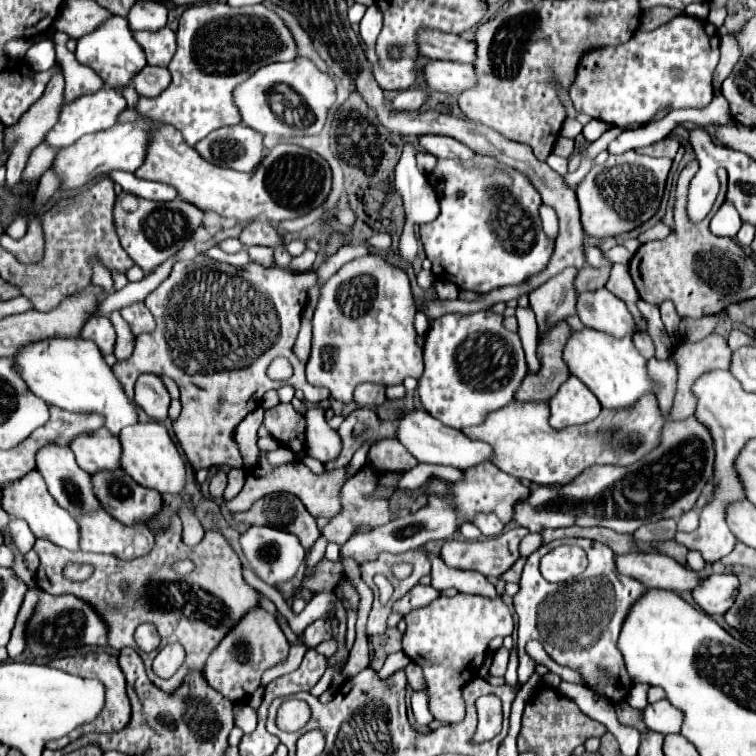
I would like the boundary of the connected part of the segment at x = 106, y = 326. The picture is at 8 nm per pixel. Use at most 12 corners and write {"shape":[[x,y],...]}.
{"shape":[[90,317],[80,337],[94,341],[102,355],[114,351],[116,331],[108,317]]}

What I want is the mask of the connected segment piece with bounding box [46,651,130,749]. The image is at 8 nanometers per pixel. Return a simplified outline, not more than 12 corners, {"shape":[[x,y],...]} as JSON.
{"shape":[[104,651],[52,659],[46,665],[106,689],[104,711],[64,739],[60,749],[90,731],[114,733],[130,721],[126,679],[118,659]]}

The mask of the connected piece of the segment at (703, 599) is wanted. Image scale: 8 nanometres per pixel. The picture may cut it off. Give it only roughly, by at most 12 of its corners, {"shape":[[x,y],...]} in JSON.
{"shape":[[734,573],[710,575],[692,591],[708,615],[724,615],[738,589]]}

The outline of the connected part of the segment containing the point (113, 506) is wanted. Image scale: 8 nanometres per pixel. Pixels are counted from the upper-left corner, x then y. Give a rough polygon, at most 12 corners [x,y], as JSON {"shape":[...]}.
{"shape":[[122,469],[98,471],[92,485],[104,511],[124,525],[160,511],[160,493]]}

